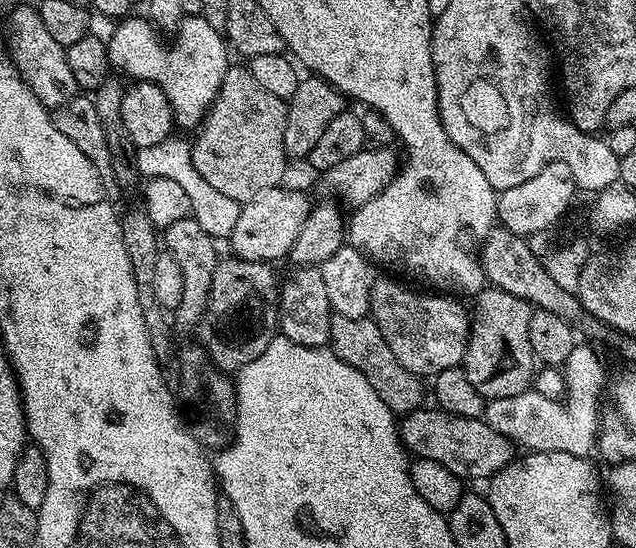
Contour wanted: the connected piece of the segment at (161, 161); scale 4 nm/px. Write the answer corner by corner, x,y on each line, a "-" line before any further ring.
170,137
159,141
159,145
147,145
137,149
137,174
146,180
153,178
166,178
175,181
187,193
190,202
192,218
203,225
203,229
215,241
228,240
229,234
235,229
235,221
239,221
241,204
231,201
224,193
219,193
203,177
193,164
192,148
178,137

